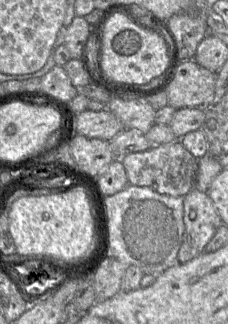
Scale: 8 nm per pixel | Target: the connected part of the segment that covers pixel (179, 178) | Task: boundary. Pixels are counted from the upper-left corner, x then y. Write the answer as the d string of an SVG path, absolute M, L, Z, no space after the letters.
M180 140L152 146L146 151L130 153L120 159L126 170L128 183L131 185L149 187L160 194L175 197L184 197L195 187L198 159L182 145Z

